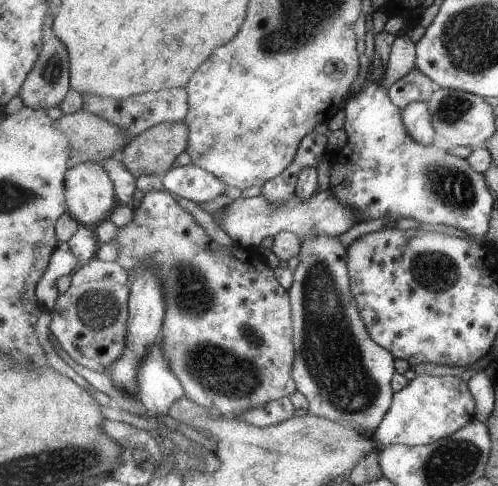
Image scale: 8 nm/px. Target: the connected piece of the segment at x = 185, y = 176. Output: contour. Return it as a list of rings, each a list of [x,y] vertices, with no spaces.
[[[193,163],[172,168],[161,181],[170,193],[197,205],[226,194],[227,190],[227,185],[222,180]]]

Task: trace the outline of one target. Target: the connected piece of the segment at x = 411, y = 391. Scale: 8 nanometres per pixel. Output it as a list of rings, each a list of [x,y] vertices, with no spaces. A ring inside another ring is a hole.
[[[417,375],[403,390],[395,392],[391,408],[373,438],[382,445],[380,449],[393,444],[431,444],[466,427],[476,418],[476,410],[475,396],[461,377]]]

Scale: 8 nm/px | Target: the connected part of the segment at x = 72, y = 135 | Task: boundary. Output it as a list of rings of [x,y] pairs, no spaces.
[[[84,110],[71,115],[63,115],[55,120],[53,124],[55,124],[55,128],[59,128],[61,132],[65,132],[69,136],[71,150],[73,150],[68,163],[70,168],[85,162],[102,165],[107,158],[113,157],[116,153],[121,154],[123,148],[127,145],[127,138],[129,138],[129,132],[125,128],[121,128],[117,124],[111,124],[111,122],[103,120],[102,116]]]

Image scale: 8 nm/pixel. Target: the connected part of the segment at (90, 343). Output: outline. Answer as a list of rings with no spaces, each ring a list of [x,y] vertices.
[[[92,258],[87,264],[79,266],[71,276],[70,287],[58,296],[51,310],[50,332],[59,340],[61,347],[75,363],[95,372],[104,372],[113,362],[117,362],[127,348],[127,322],[130,316],[130,274],[116,260],[106,261]]]

